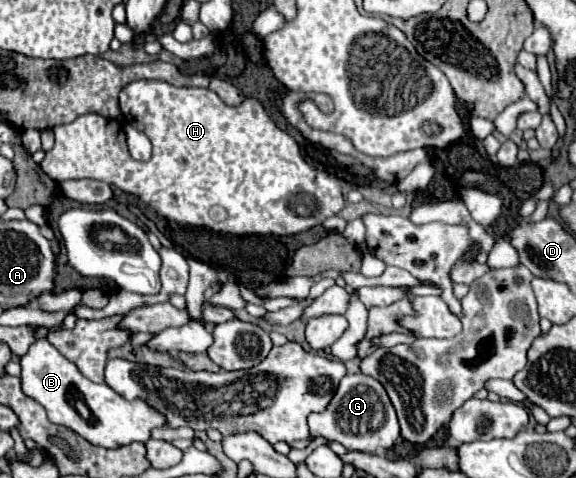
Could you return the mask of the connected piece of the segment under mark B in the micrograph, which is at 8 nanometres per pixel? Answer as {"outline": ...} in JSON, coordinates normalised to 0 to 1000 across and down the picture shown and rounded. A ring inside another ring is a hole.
{"outline":[[[76,684],[63,688],[63,709],[66,713],[59,713],[52,722],[49,738],[35,751],[38,818],[49,831],[63,835],[83,860],[83,877],[90,885],[111,889],[111,893],[125,897],[128,906],[135,906],[139,914],[146,914],[149,923],[156,923],[160,931],[188,935],[188,939],[201,939],[201,935],[222,931],[229,923],[253,927],[260,918],[260,897],[281,893],[288,885],[285,872],[274,860],[267,860],[264,851],[257,851],[247,835],[219,839],[201,818],[194,818],[184,801],[170,805],[170,801],[160,801],[156,793],[149,793],[125,755],[118,755],[94,722],[87,722],[80,713]],[[139,839],[153,851],[156,877],[146,877],[139,868],[139,860],[132,856],[132,843],[139,843]]]}

